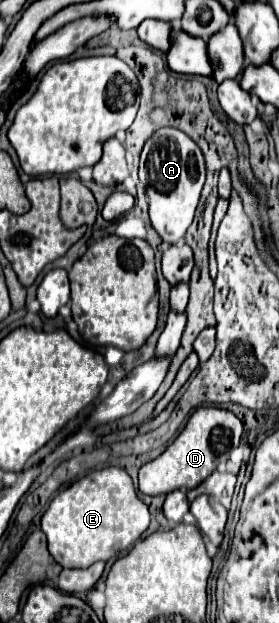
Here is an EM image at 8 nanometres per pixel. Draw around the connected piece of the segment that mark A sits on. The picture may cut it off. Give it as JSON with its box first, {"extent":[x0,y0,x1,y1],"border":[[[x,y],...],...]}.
{"extent":[140,128,206,244],"border":[[[158,128],[144,144],[140,154],[140,180],[146,182],[150,200],[150,220],[164,244],[180,244],[188,226],[192,224],[194,210],[206,180],[206,164],[202,150],[196,142],[178,128]]]}

